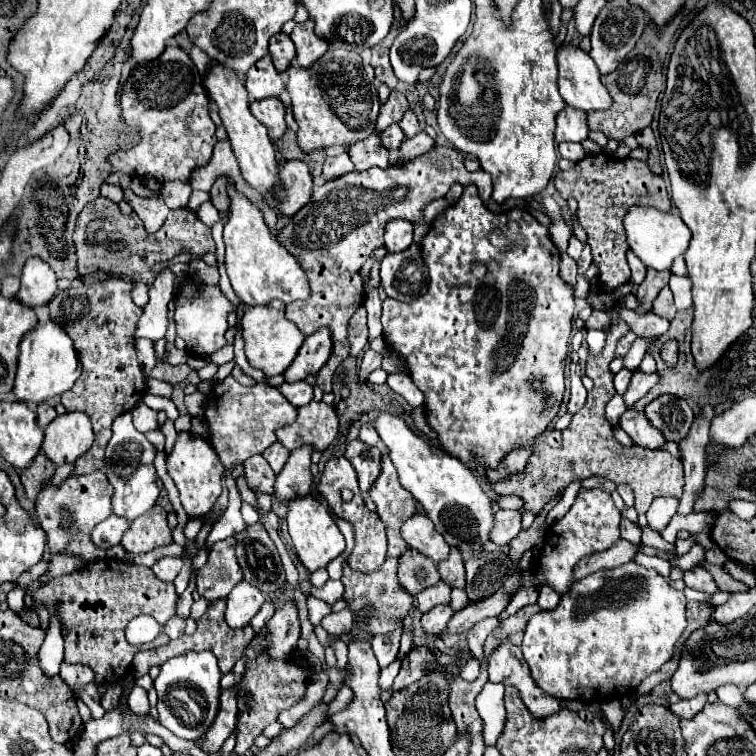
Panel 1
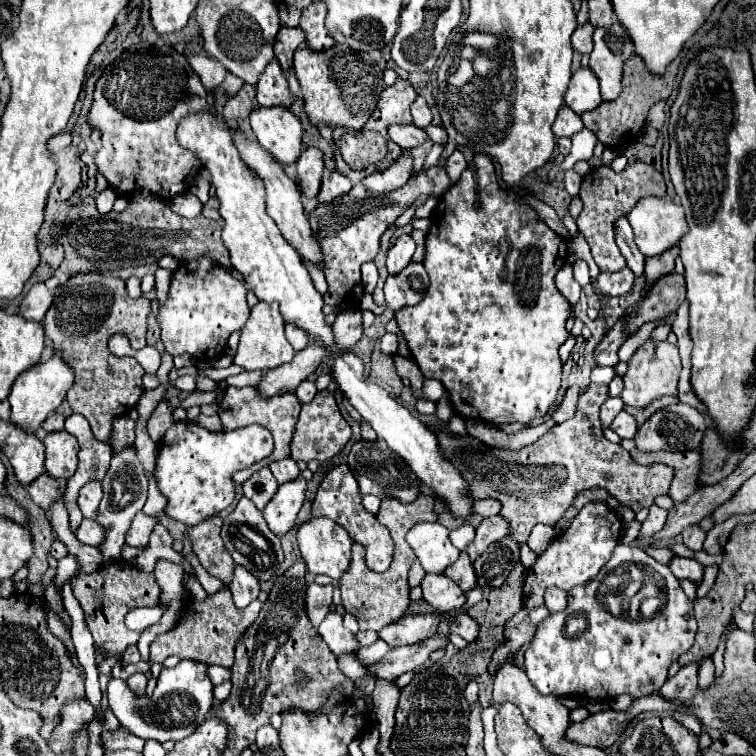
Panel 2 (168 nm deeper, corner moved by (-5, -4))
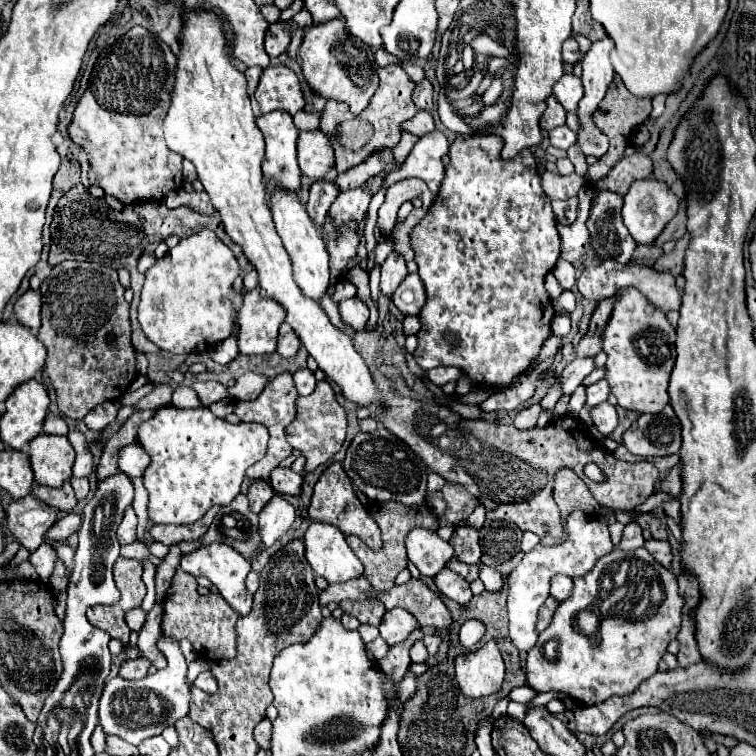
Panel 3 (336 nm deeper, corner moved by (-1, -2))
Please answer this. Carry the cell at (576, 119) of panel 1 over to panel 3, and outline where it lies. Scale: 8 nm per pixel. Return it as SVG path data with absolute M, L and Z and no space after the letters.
M549 96L547 98L547 110L541 116L541 128L543 130L553 130L557 126L563 126L565 124L565 116L567 116L565 108L553 96Z

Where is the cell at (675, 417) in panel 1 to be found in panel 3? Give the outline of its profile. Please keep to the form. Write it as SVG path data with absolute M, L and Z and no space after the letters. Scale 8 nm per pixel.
M665 406L659 414L643 414L633 426L623 434L623 444L631 454L651 458L651 456L669 456L681 452L681 422L677 422L677 414L673 406Z

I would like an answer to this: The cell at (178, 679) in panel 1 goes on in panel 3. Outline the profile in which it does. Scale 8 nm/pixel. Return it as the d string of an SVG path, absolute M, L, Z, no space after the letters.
M159 636L157 648L167 658L167 668L157 670L151 676L145 676L141 680L123 680L123 678L111 678L105 684L99 712L101 712L101 726L105 734L119 736L129 744L139 744L145 738L159 736L165 726L173 726L179 718L189 714L189 702L191 702L191 682L187 680L187 662L183 654L179 654L179 644Z

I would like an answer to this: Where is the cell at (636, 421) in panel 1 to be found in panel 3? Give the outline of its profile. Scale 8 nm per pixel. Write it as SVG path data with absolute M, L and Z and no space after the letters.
M603 402L599 404L593 412L593 424L597 426L597 430L603 434L603 436L609 436L617 424L619 424L619 418L617 418L617 412L615 412L615 406L611 406L609 402Z

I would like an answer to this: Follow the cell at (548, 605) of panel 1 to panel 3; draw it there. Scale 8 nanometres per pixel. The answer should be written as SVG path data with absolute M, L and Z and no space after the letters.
M553 576L551 578L551 596L557 600L557 602L563 602L569 598L569 592L573 588L573 580L569 576Z

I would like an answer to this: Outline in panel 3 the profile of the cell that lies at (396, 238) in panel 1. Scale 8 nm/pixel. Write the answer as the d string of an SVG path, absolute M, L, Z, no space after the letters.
M393 250L387 256L387 260L381 264L381 292L387 294L387 296L391 296L407 274L409 272L407 272L407 264L405 264L403 254L397 254Z

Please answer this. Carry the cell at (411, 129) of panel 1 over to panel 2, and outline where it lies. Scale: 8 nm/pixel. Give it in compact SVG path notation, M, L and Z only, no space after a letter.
M417 96L417 100L411 104L411 114L413 114L413 124L419 126L419 128L427 128L433 120L431 108L427 106L423 96Z

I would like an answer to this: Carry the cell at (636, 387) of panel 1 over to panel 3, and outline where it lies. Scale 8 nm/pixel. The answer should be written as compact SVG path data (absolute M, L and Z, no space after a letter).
M621 288L619 300L613 308L613 316L603 332L603 350L607 352L607 376L605 380L611 386L611 392L619 400L619 406L625 410L637 410L637 412L651 412L657 414L669 404L669 374L675 366L675 330L667 322L665 312L659 308L653 308L647 298L637 288Z

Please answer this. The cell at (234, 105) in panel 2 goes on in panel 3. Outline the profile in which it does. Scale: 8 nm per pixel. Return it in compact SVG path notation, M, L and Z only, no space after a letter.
M257 66L245 70L245 78L247 78L247 94L249 94L249 98L253 98L253 94L255 94L255 88L257 88L259 76L261 76L261 70L259 70Z

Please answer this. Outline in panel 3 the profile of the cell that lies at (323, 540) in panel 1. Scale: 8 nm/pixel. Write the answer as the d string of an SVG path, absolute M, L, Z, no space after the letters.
M311 522L311 526L307 528L303 540L305 540L305 558L307 558L307 562L311 564L313 572L317 576L323 576L327 582L331 582L331 584L347 582L347 580L359 578L363 574L363 564L357 560L353 550L347 546L345 536L339 528L335 528L331 524Z

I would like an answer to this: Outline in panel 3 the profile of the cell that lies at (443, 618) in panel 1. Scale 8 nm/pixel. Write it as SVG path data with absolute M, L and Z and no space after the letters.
M393 608L387 610L381 624L379 624L379 632L385 638L387 644L399 644L403 642L413 630L419 628L417 618L413 618L409 612L401 610L401 608Z

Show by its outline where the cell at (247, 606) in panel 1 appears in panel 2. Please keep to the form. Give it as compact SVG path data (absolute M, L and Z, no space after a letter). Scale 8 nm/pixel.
M235 564L233 570L233 580L227 586L231 590L233 602L237 608L245 608L249 602L253 602L259 594L259 580L243 566Z

